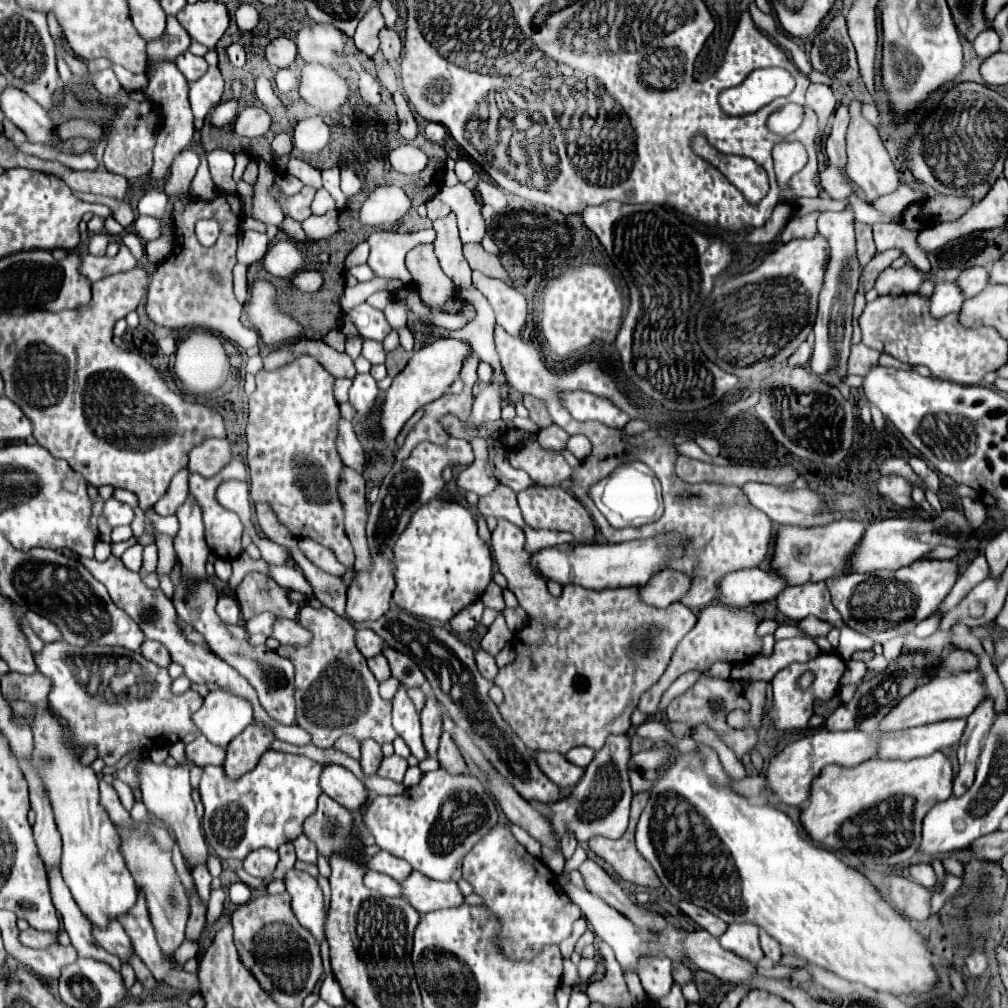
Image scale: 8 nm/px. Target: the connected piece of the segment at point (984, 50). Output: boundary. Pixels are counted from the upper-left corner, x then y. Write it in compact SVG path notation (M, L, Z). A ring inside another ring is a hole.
M991 27L981 31L973 41L973 51L979 59L987 59L989 55L997 53L999 51L999 35Z

